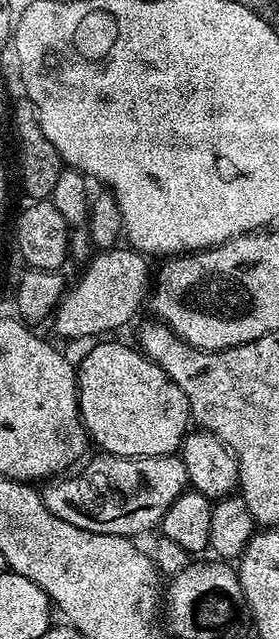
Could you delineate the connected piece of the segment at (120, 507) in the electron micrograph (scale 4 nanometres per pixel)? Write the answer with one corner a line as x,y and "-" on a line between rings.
97,453
91,459
72,473
48,480
40,488
40,493
41,503
47,505
55,517
93,535
137,537
140,531
149,531
152,527
154,530
167,509
171,509
171,501
189,487
187,469
176,454
128,459

